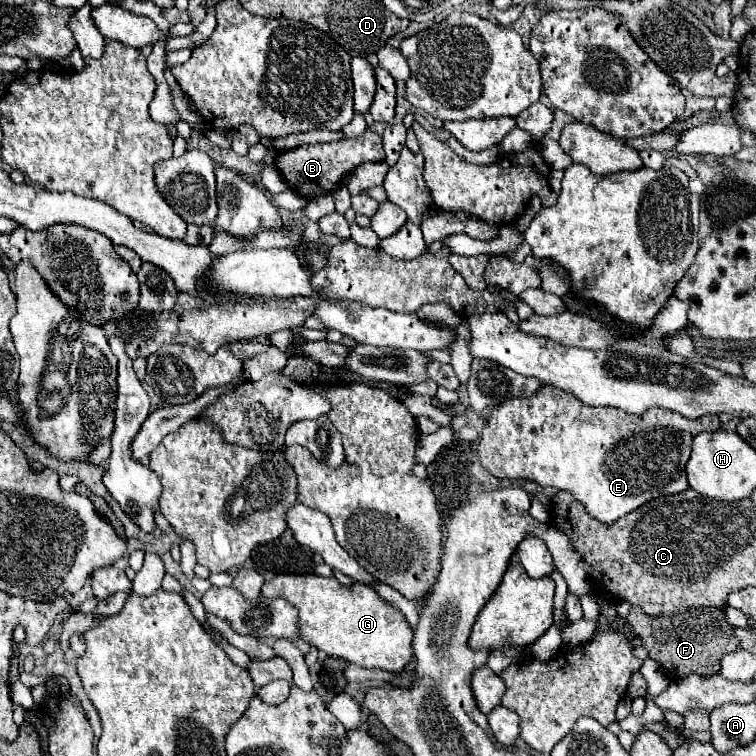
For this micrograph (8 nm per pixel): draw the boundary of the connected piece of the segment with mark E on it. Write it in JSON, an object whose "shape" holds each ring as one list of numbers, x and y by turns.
{"shape":[[545,386,531,398,507,400,491,414,487,428,479,438,479,458,481,464,497,478,527,478,539,486,569,490,591,516,605,524,613,524,657,496,687,490,689,484,685,464,691,454,693,438,699,432,717,432,719,428,721,424,717,414,689,420,677,412,649,408,649,412,633,416,617,408,585,406,581,400,577,400,577,396,569,396,569,392,561,392,553,386]]}

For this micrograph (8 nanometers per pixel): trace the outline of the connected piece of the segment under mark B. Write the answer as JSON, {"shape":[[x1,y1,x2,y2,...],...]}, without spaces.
{"shape":[[367,128,363,136,359,138,345,138,331,144,315,144,315,146,299,146,293,150,281,150,275,156,275,168,283,176,283,180,289,184,293,192,299,196,313,200,323,194,331,194,339,184,343,184,343,178,351,174,359,164,363,162,381,162,385,160,383,140,377,132]]}

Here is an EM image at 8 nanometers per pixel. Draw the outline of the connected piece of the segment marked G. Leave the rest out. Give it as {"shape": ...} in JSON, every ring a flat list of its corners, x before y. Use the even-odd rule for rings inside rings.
{"shape":[[279,574,263,584,261,594,289,600,299,610,301,638,329,656,343,658,361,668,379,668,387,672,401,672,413,658,413,630,407,618,365,584,341,586,333,576]]}

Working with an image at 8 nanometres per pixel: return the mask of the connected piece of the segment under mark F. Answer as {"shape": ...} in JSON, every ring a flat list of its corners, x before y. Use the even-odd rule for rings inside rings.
{"shape":[[631,608,627,622,649,650,649,656,661,664,663,674,673,682,691,674,719,674,721,656,739,648,737,636,733,636,735,626,727,622,723,608,687,608,677,616,645,616,641,608]]}

